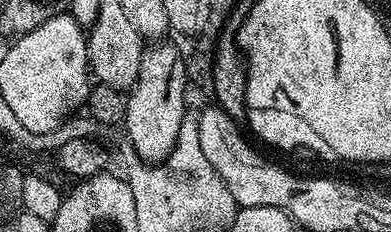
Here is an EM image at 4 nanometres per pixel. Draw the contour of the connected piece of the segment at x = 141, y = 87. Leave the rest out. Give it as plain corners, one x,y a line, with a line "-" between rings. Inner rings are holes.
153,42
146,47
139,62
139,78
128,89
125,101
123,129
129,135
132,155
148,165
168,158
177,142
180,127
187,117
185,88
187,89
187,60
173,44

